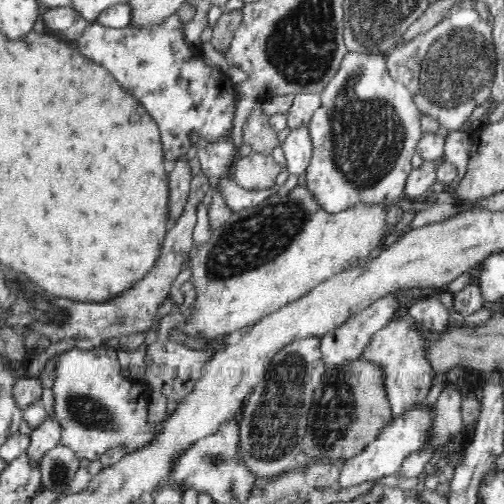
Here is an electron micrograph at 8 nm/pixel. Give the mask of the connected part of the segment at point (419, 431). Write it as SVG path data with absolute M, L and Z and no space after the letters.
M421 403L416 410L407 411L404 415L393 417L388 427L372 443L368 443L360 454L347 460L341 467L339 484L342 489L347 489L362 482L373 481L390 474L396 474L410 454L423 449L429 439L429 428L435 413L434 408L427 403Z

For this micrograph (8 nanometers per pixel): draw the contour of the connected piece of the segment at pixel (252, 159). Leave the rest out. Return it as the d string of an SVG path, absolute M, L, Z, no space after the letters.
M252 151L239 158L234 171L234 181L246 190L270 189L276 184L281 165L274 161L271 154Z

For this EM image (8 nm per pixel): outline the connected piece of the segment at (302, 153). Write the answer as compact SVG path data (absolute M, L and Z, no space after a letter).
M300 125L292 129L280 144L285 155L283 166L289 171L291 182L307 170L313 155L312 139L308 125Z

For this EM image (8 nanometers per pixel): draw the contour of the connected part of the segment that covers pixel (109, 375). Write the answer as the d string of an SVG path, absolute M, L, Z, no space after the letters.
M97 345L93 350L89 351L82 351L80 349L74 348L62 352L62 354L56 354L56 356L54 356L54 362L56 362L56 376L54 376L54 386L52 386L52 392L54 395L53 406L55 410L55 418L61 426L61 440L59 441L60 444L64 444L68 448L71 448L78 457L88 459L92 462L100 460L102 454L111 448L126 447L126 452L131 453L135 449L142 448L143 445L147 444L147 442L154 440L155 434L159 432L160 424L162 424L163 421L160 420L160 422L156 422L156 424L150 424L147 421L147 404L149 398L148 391L142 390L140 388L140 382L130 380L130 378L122 375L122 367L114 347Z

